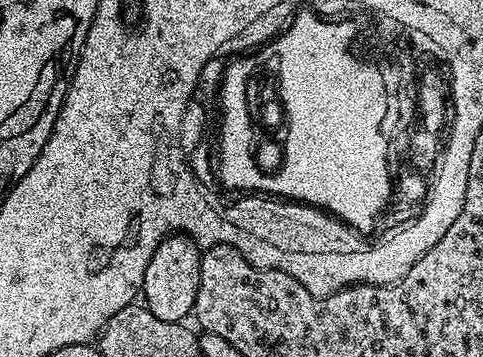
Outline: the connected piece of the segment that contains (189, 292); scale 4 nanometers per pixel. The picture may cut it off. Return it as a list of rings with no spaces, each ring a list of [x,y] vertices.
[[[184,234],[167,236],[163,242],[159,242],[155,254],[151,254],[151,262],[147,262],[147,274],[143,274],[143,286],[140,290],[144,307],[149,308],[155,318],[176,324],[190,319],[195,298],[199,294],[201,253],[202,249],[197,247],[196,242]]]

